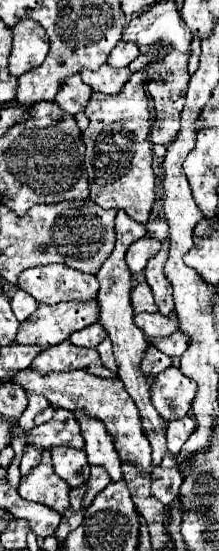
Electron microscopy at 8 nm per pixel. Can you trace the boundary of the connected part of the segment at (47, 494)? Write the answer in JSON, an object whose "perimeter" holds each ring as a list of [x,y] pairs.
{"perimeter":[[[44,449],[42,459],[26,477],[20,479],[18,493],[26,501],[36,501],[46,507],[52,507],[58,513],[64,513],[70,507],[68,501],[70,487],[56,475],[50,463],[50,450]]]}

